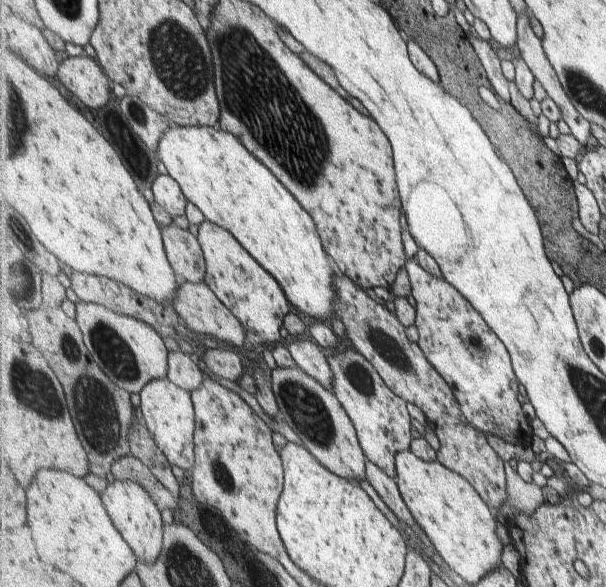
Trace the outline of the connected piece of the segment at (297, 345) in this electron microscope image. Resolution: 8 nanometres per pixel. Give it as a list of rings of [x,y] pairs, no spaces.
[[[298,340],[289,345],[289,350],[298,366],[317,379],[326,389],[333,389],[334,375],[328,354],[324,355],[324,351],[314,341]]]

